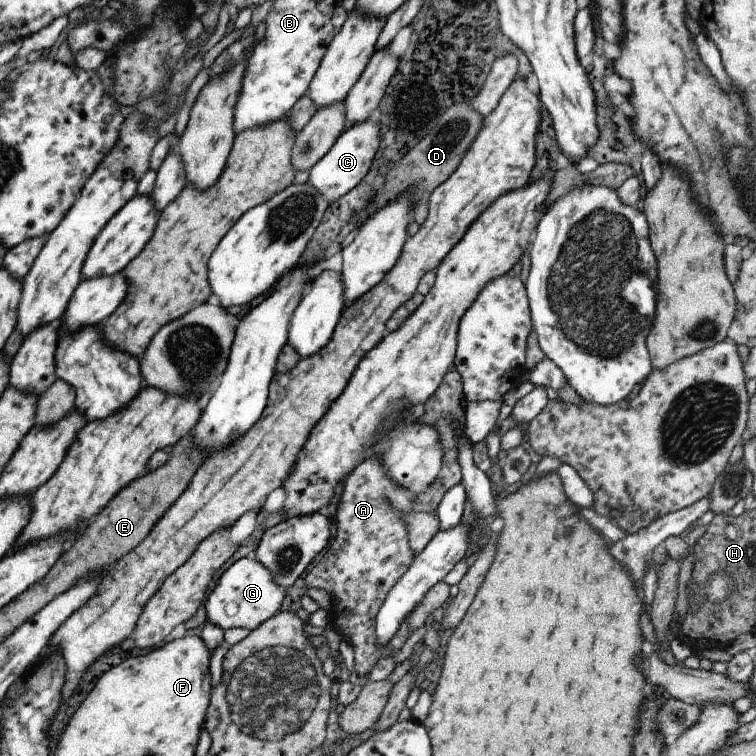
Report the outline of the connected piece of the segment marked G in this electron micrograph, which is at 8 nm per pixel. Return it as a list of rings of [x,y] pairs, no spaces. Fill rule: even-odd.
[[[246,556],[233,562],[219,576],[215,588],[205,598],[205,619],[217,628],[245,628],[251,631],[267,618],[274,616],[284,597],[285,588],[273,582],[267,568],[263,568],[255,558]]]

